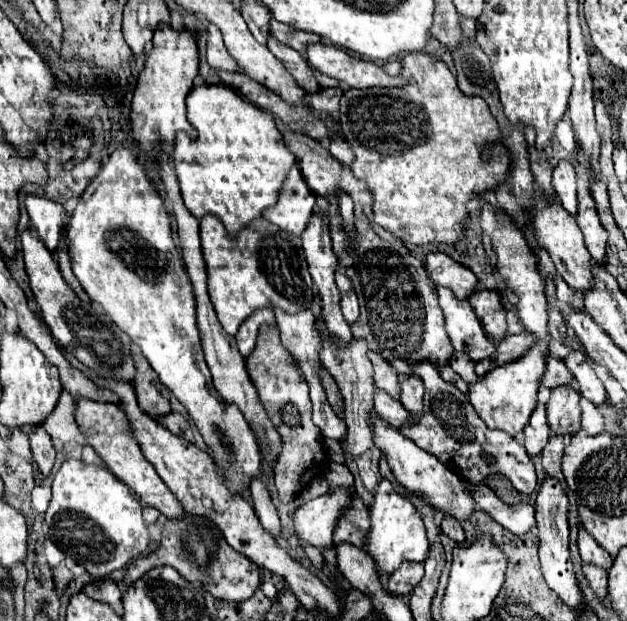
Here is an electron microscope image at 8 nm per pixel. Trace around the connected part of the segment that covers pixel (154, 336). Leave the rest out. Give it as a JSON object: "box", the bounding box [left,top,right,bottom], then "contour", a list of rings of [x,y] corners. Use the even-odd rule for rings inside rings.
{"box":[68,149,260,493],"contour":[[[116,149],[108,157],[108,163],[98,171],[98,175],[82,193],[70,217],[68,255],[72,261],[72,271],[88,297],[98,303],[112,317],[112,321],[142,349],[142,355],[158,373],[160,381],[186,407],[188,415],[200,429],[206,445],[210,447],[214,463],[226,477],[226,485],[236,493],[246,489],[250,479],[260,471],[258,443],[238,407],[224,403],[222,397],[214,391],[210,371],[202,353],[200,331],[196,327],[196,304],[192,285],[180,259],[180,247],[172,233],[172,217],[166,213],[164,201],[154,191],[154,183],[150,183],[140,159],[130,149]],[[218,431],[222,431],[232,443],[236,463],[230,461],[228,451],[218,437]]]}

